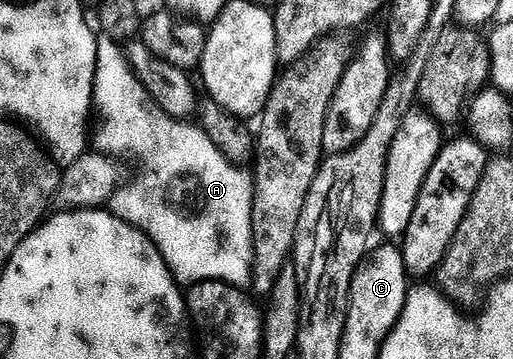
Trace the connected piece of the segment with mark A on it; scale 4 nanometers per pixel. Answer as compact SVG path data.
M106 39L98 40L97 43L93 103L96 120L97 117L101 120L97 134L94 132L91 137L96 152L112 159L126 157L129 161L145 165L130 185L122 184L109 198L107 205L111 212L153 240L178 282L226 281L229 285L248 286L253 280L252 176L225 158L200 124L168 117L153 102L151 94L133 72L126 50L120 44Z

